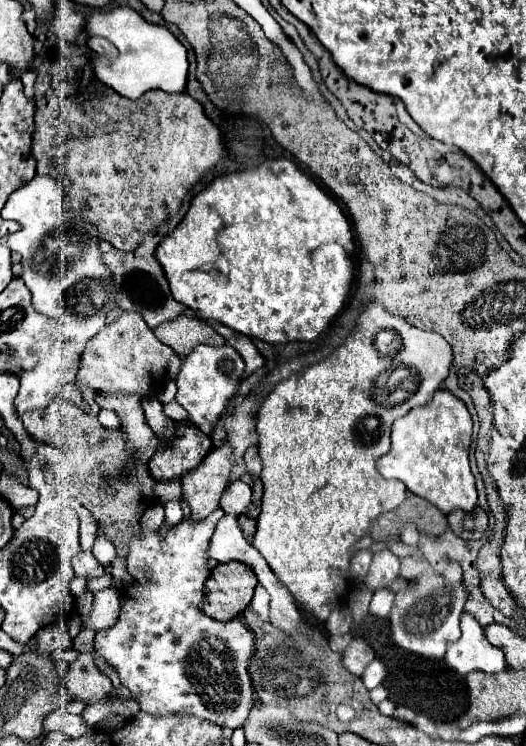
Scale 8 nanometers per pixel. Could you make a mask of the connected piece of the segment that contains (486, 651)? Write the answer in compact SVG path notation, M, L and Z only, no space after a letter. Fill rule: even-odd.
M461 615L461 639L451 643L445 653L445 663L465 677L471 671L483 671L483 673L501 673L507 669L503 651L493 647L485 635L483 627L469 615Z

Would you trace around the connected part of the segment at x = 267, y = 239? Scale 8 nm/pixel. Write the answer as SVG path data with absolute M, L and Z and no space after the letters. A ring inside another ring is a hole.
M269 159L255 169L237 171L237 173L229 173L229 175L215 179L207 189L203 189L201 193L197 193L193 197L191 207L189 207L187 215L183 217L183 221L179 223L179 227L171 235L167 235L167 239L163 239L155 251L157 261L165 269L171 293L179 303L193 309L199 319L215 319L215 321L231 327L233 331L239 331L243 335L249 335L249 337L255 337L255 339L261 339L267 343L315 341L323 333L323 329L329 325L329 321L341 311L341 307L347 299L347 293L351 289L353 253L355 253L353 233L351 233L349 221L343 215L339 203L289 159Z

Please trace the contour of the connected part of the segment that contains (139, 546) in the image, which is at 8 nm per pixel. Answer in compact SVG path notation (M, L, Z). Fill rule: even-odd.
M219 507L203 521L187 517L177 527L167 529L165 537L161 537L159 531L141 531L131 539L127 571L133 575L135 583L121 591L121 615L117 623L97 631L95 653L119 673L121 683L131 691L141 711L157 717L195 715L217 723L219 727L237 729L245 723L253 707L253 685L247 671L255 647L253 633L239 619L217 623L201 611L205 581L209 577L205 551L209 549L209 539L223 515L225 511Z

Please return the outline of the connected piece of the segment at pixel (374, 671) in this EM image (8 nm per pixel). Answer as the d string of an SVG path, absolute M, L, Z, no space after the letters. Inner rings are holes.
M373 659L369 665L367 665L367 669L365 669L365 673L363 673L363 683L365 683L365 687L367 689L375 689L383 679L385 679L385 675L387 675L387 669L385 669L385 665L379 661L379 659Z

